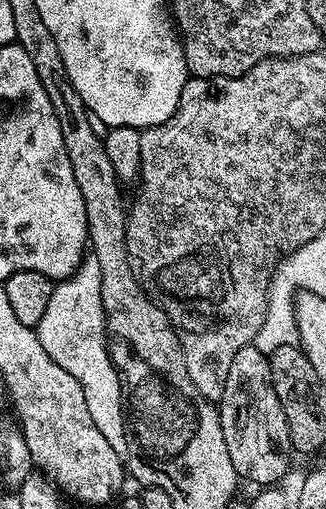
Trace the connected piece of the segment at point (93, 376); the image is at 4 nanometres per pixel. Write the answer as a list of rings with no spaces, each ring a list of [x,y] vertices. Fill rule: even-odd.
[[[93,259],[82,261],[70,277],[58,280],[51,291],[51,300],[41,322],[36,325],[37,337],[44,343],[73,345],[78,341],[85,349],[61,349],[52,354],[55,363],[69,371],[82,385],[87,408],[100,434],[111,443],[116,455],[128,458],[126,414],[123,412],[123,382],[113,360],[109,358],[109,346],[105,336],[105,311],[100,294],[99,263]]]

